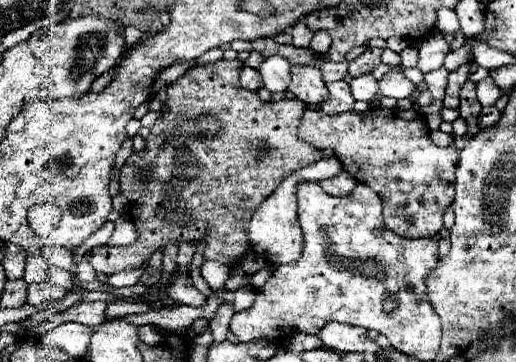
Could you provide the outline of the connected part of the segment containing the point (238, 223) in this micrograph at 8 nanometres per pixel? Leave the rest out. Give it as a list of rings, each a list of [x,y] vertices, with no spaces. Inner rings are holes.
[[[220,58],[208,66],[190,66],[168,86],[168,104],[164,104],[162,116],[146,140],[148,152],[144,166],[148,166],[148,176],[134,176],[136,168],[124,168],[120,178],[120,190],[130,200],[128,212],[134,212],[130,218],[138,228],[138,240],[130,246],[94,248],[90,264],[96,272],[116,274],[124,268],[140,266],[148,262],[158,248],[170,242],[202,240],[204,232],[210,232],[204,258],[230,266],[230,260],[250,250],[246,230],[254,208],[258,208],[288,174],[322,158],[320,150],[296,138],[296,128],[306,104],[298,98],[262,102],[258,92],[240,86],[240,68],[242,62]],[[200,116],[216,118],[220,126],[218,136],[192,136],[186,132],[180,132],[176,138],[170,136],[170,132],[178,132],[186,122]],[[262,144],[270,146],[266,154],[260,152]]]

